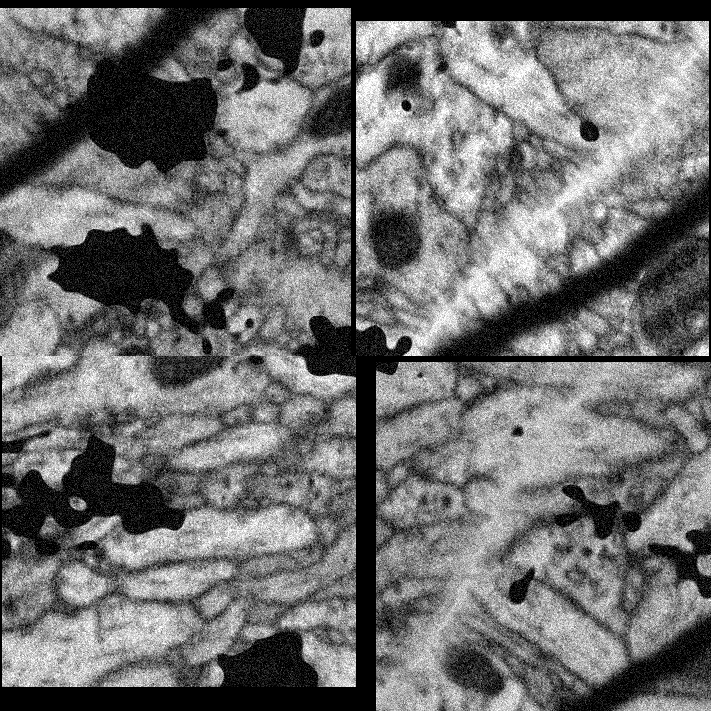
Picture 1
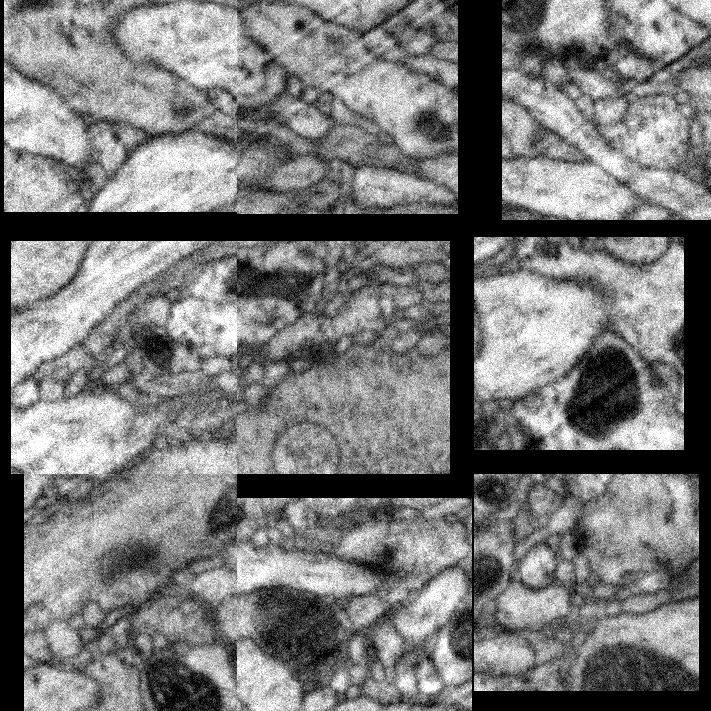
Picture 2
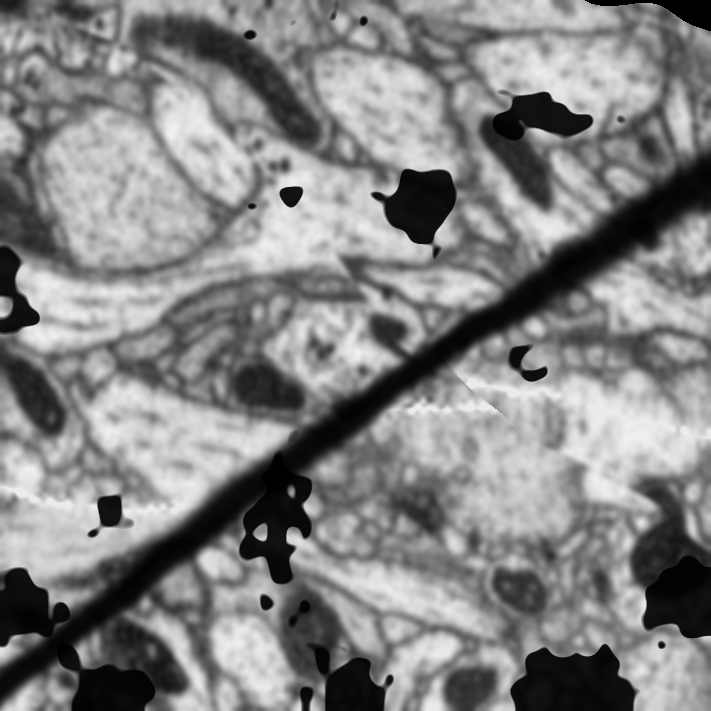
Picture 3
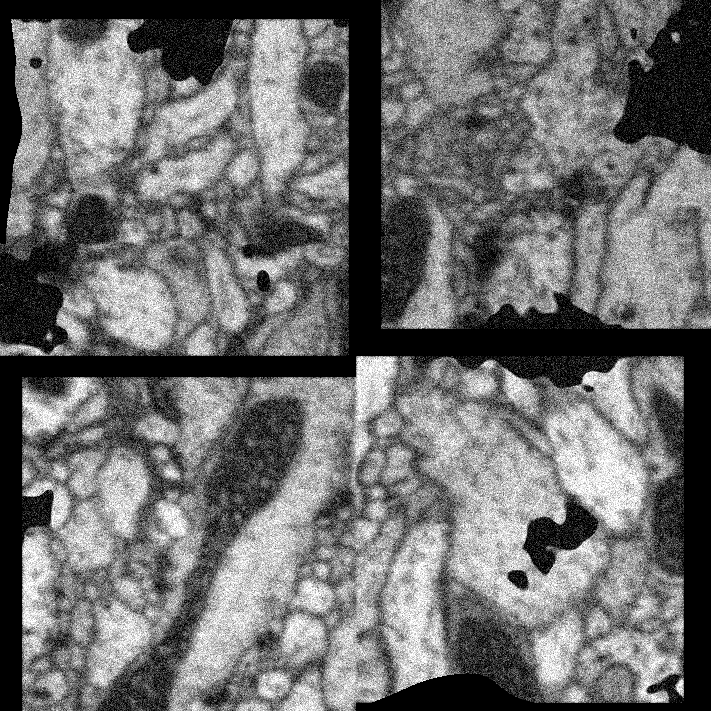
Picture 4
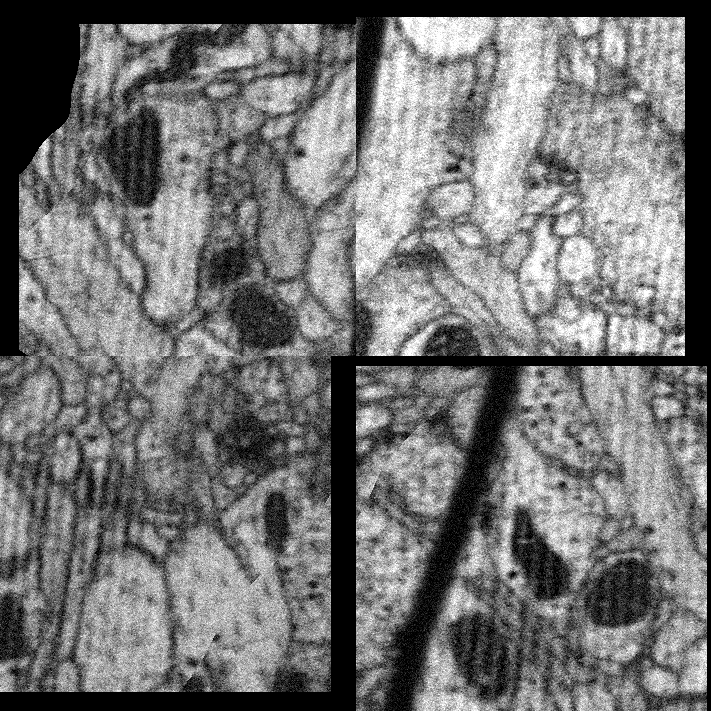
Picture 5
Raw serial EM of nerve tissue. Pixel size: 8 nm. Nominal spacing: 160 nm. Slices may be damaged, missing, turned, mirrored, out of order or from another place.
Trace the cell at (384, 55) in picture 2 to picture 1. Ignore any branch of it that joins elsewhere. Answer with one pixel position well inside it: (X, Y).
(294, 413)

